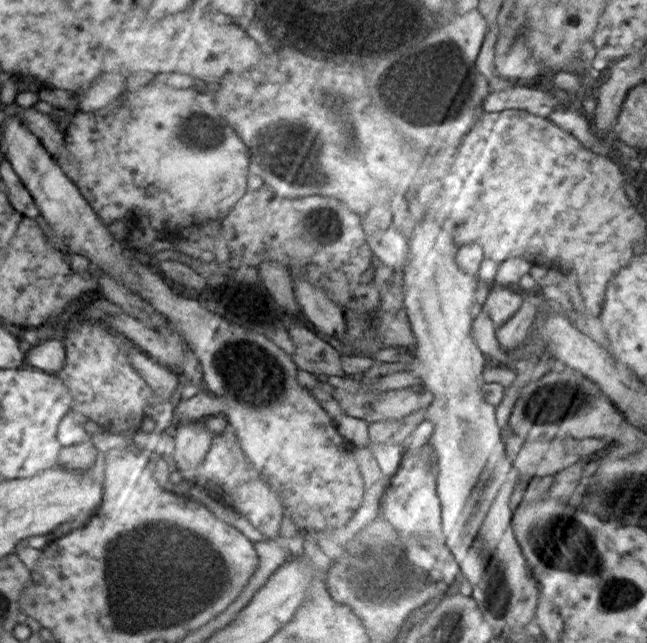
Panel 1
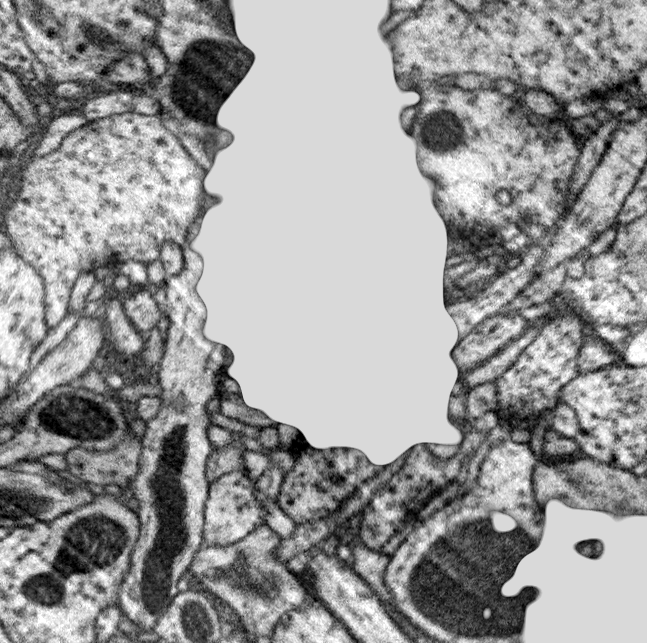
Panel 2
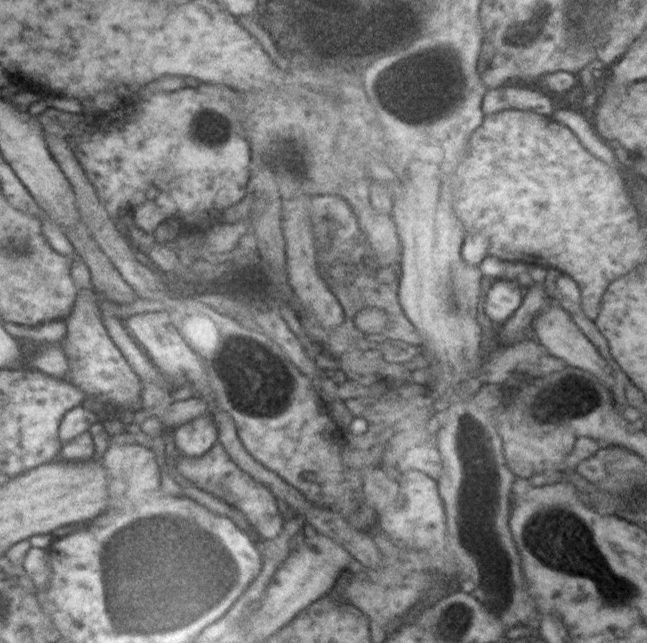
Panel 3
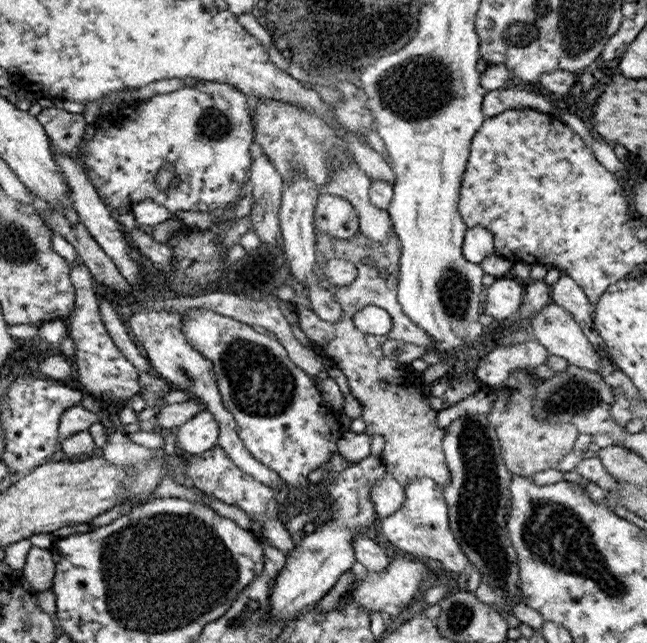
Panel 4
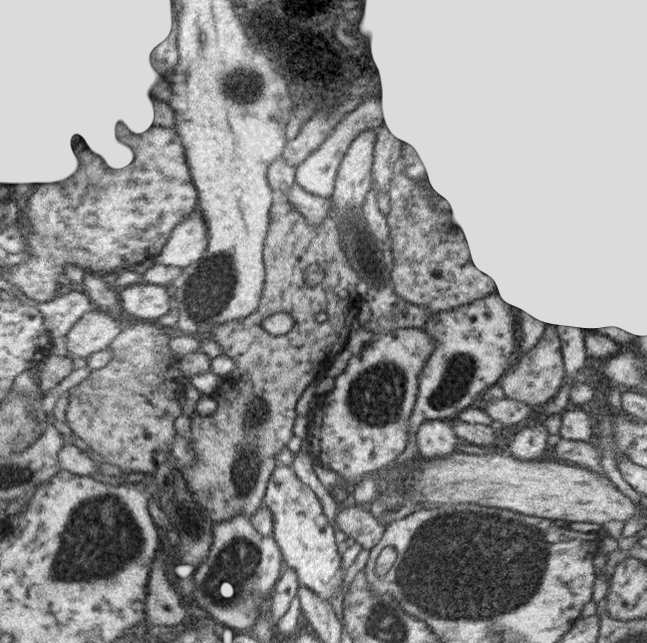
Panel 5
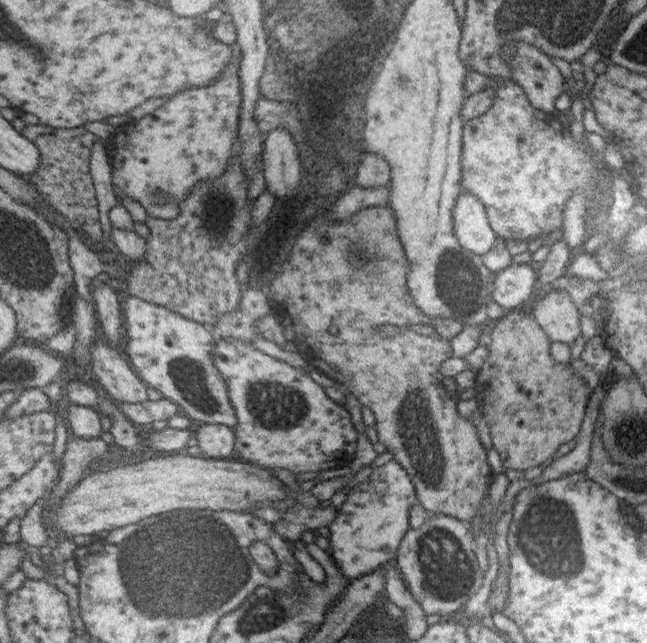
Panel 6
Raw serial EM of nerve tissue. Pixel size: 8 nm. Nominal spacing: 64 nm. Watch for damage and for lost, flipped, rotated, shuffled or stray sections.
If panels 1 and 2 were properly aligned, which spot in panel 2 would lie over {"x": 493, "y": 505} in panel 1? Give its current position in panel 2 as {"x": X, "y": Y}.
{"x": 154, "y": 508}

